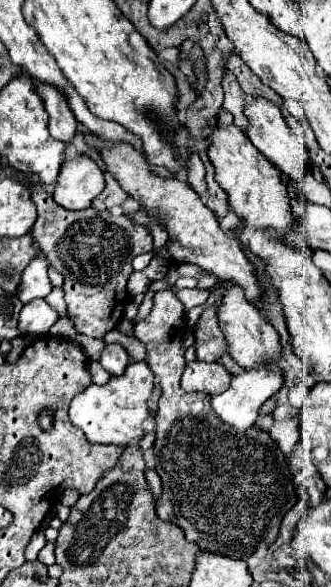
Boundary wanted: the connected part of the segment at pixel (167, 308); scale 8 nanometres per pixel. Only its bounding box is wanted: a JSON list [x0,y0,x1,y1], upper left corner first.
[135,290,297,558]

